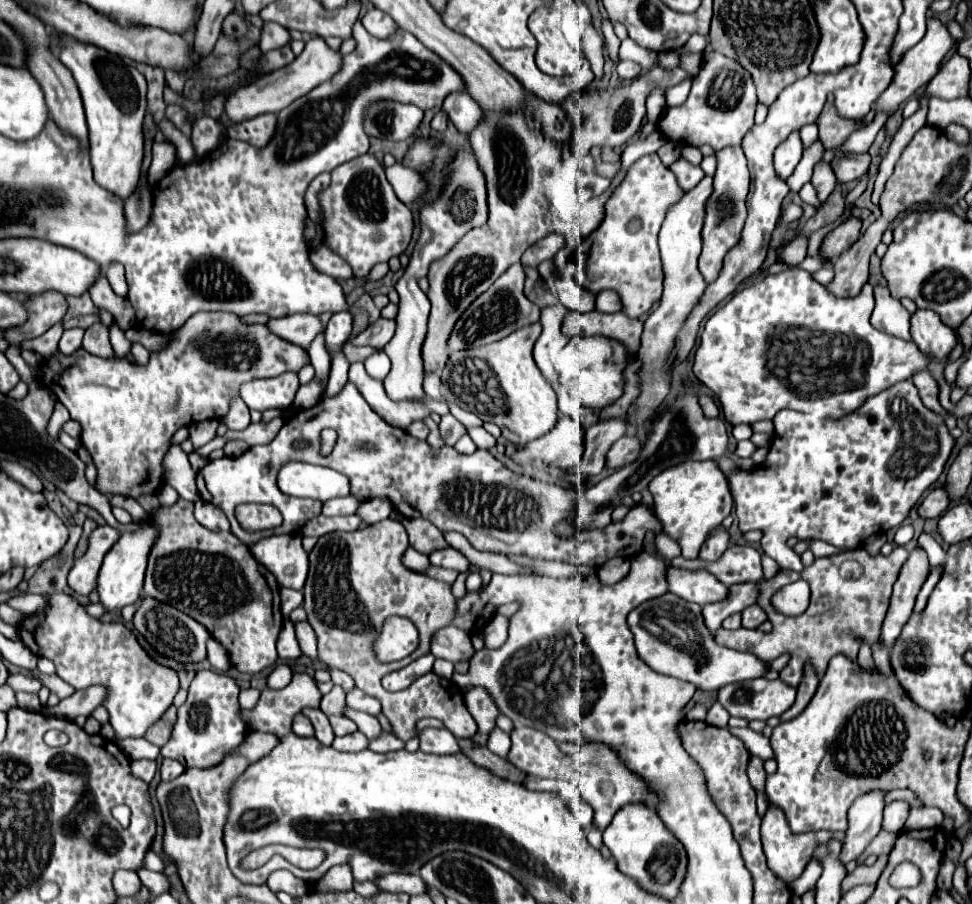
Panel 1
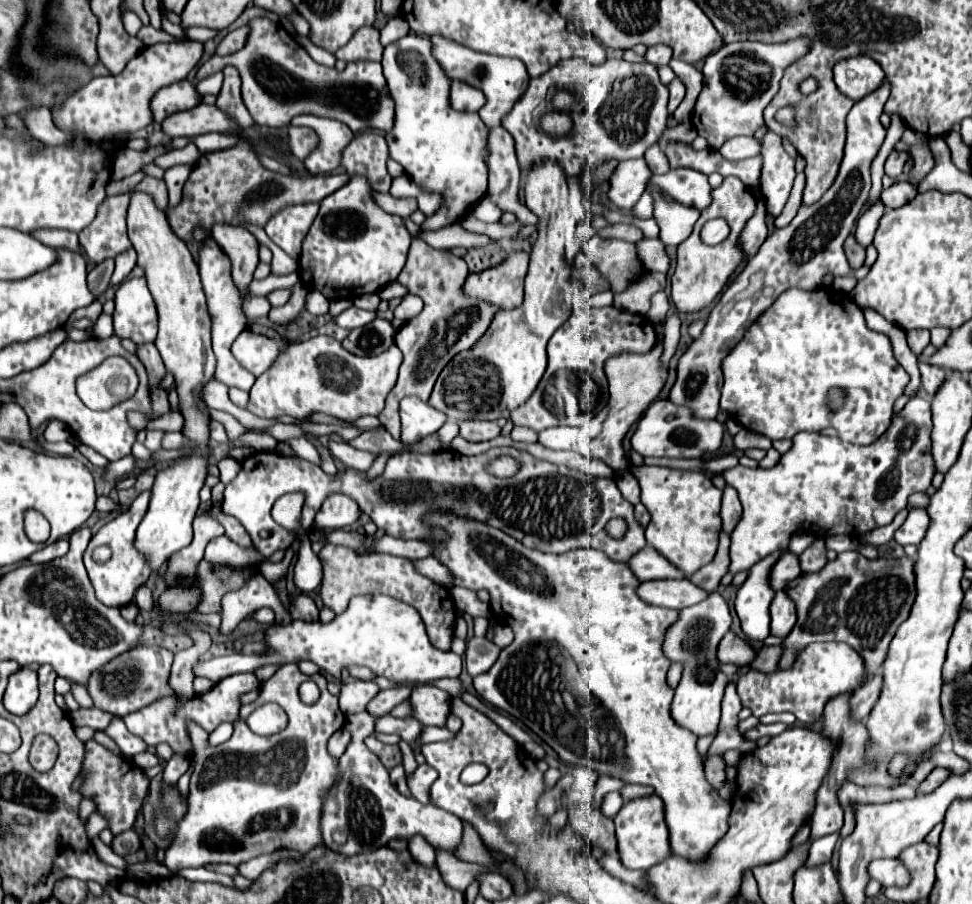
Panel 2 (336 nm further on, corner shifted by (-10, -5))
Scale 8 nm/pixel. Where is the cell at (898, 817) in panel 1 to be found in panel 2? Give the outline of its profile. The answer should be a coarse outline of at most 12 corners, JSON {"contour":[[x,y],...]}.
{"contour":[[933,769],[919,785],[919,793],[935,791],[947,777],[949,769]]}

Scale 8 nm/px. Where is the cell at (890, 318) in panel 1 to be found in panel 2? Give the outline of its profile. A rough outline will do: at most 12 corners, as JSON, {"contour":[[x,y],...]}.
{"contour":[[919,357],[921,389],[933,397],[945,383],[945,369]]}

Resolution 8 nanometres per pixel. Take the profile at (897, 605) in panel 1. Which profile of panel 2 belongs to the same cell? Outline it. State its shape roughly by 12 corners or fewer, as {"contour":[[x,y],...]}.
{"contour":[[881,675],[867,681],[849,699],[851,717],[865,719],[879,693]]}

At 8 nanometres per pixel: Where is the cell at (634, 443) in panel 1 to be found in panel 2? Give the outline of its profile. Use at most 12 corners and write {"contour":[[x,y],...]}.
{"contour":[[669,399],[653,401],[631,447],[643,457],[701,459],[725,427]]}

